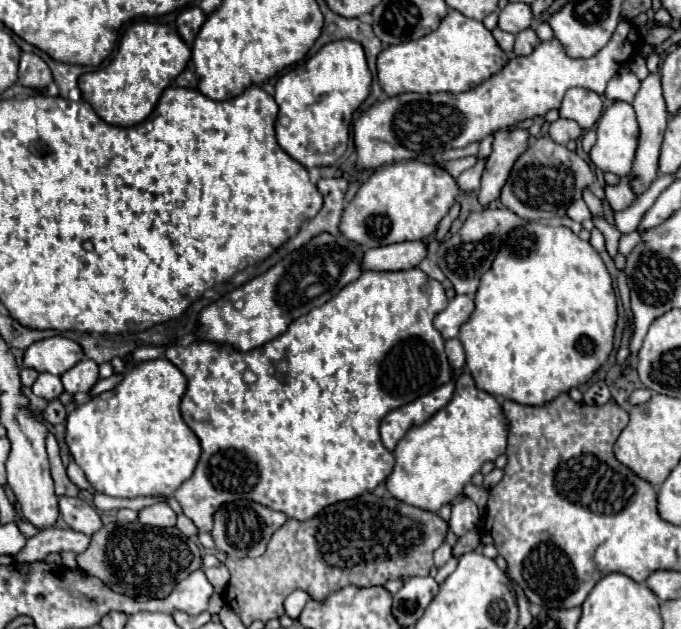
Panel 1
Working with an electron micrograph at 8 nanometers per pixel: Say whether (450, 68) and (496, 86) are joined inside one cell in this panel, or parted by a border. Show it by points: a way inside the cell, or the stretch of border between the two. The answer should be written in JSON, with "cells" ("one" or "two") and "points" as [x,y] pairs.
{"cells":"two","points":[[385,96],[397,96],[398,94],[405,93],[467,92],[477,88],[482,82],[485,82],[488,78],[502,70],[511,60],[511,56]]}

